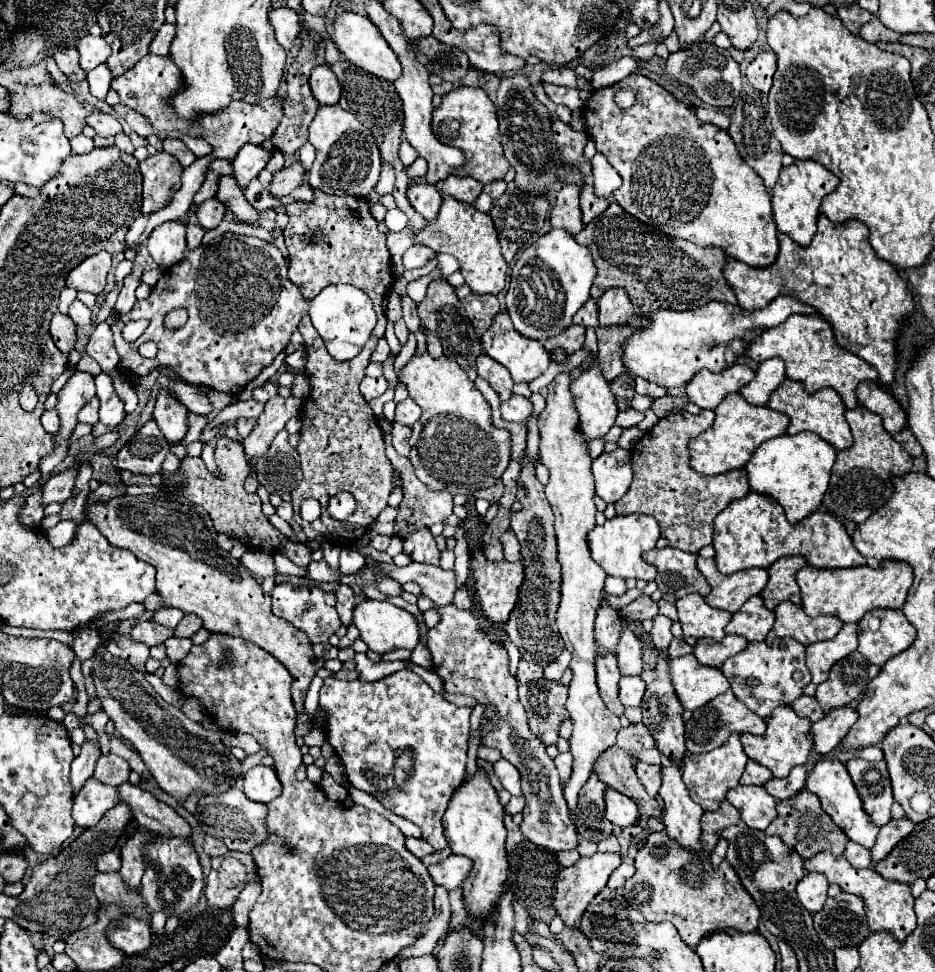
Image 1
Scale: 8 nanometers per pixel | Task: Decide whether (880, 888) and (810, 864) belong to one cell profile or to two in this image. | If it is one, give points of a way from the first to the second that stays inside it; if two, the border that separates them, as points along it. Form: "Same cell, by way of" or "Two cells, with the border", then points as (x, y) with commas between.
Same cell, by way of (845, 872)

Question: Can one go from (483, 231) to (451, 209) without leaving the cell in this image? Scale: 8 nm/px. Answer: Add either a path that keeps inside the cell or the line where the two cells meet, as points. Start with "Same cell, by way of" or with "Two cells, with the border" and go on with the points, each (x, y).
Same cell, by way of (476, 238), (455, 223)

